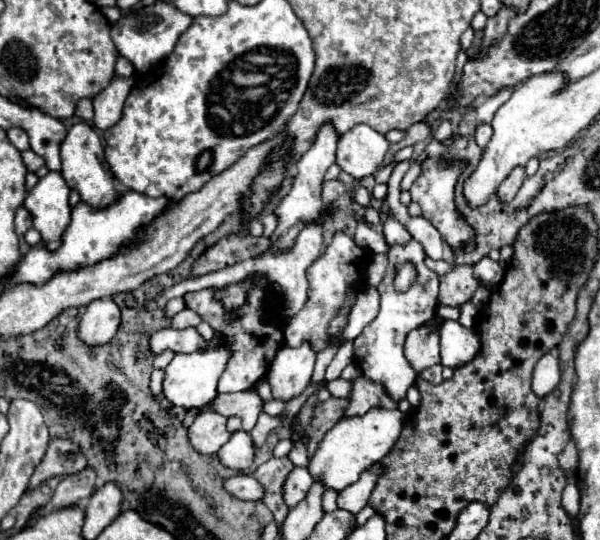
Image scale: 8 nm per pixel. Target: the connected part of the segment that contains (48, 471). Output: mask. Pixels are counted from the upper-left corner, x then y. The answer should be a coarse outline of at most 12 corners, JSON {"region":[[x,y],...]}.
{"region":[[52,440],[28,490],[82,472],[86,458],[70,440]]}

